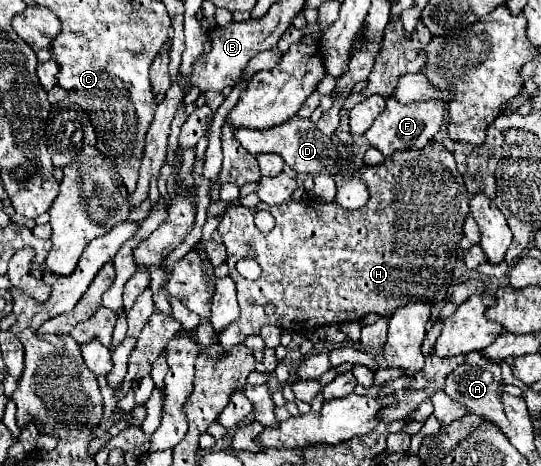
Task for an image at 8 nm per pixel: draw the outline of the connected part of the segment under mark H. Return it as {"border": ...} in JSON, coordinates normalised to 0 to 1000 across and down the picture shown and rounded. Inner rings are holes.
{"border":[[[795,305],[776,322],[728,326],[710,343],[710,352],[669,356],[658,369],[677,391],[684,412],[680,438],[662,451],[640,451],[621,429],[591,433],[580,421],[566,421],[555,433],[529,429],[514,442],[481,433],[473,446],[455,446],[440,438],[410,459],[403,498],[410,502],[410,519],[421,536],[418,567],[429,601],[436,605],[444,652],[444,678],[403,712],[403,734],[414,751],[447,738],[462,717],[477,717],[488,695],[503,695],[532,712],[573,712],[584,700],[603,700],[614,691],[632,695],[665,687],[684,670],[717,678],[732,661],[758,648],[810,652],[824,644],[850,515],[858,511],[858,468],[869,446],[869,416],[858,399],[854,373],[843,361],[835,326],[821,309]],[[477,446],[488,446],[506,464],[510,485],[503,498],[481,498],[470,485],[470,455]],[[444,554],[470,554],[484,571],[477,601],[455,601],[440,588],[436,562]],[[492,648],[510,657],[506,678],[488,678],[484,661]]]}

